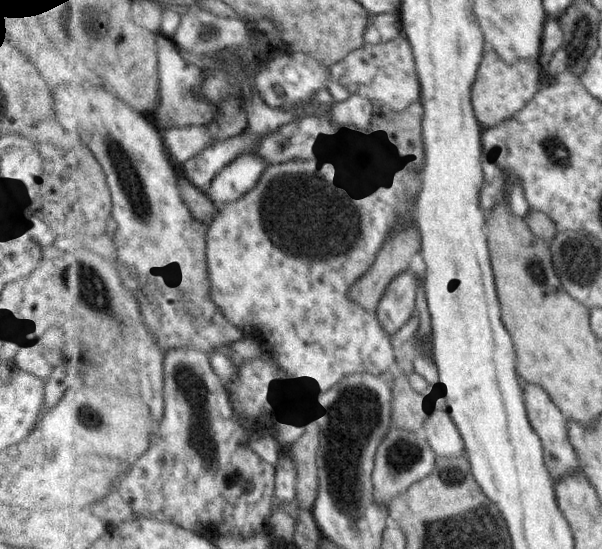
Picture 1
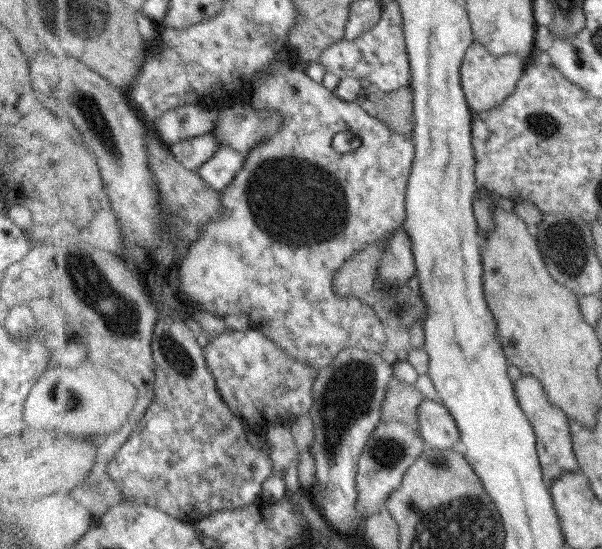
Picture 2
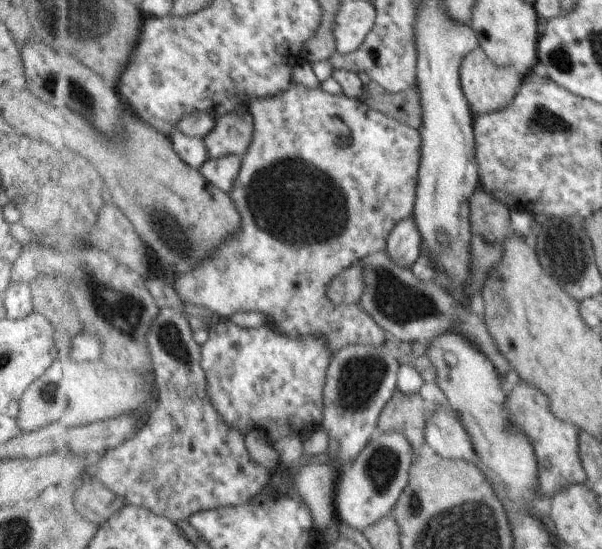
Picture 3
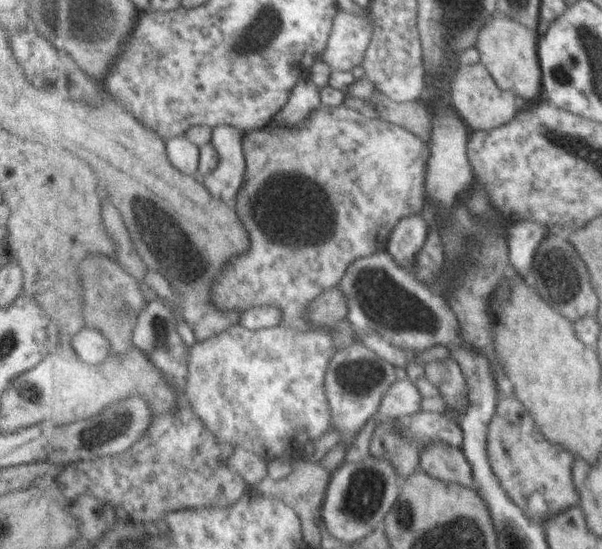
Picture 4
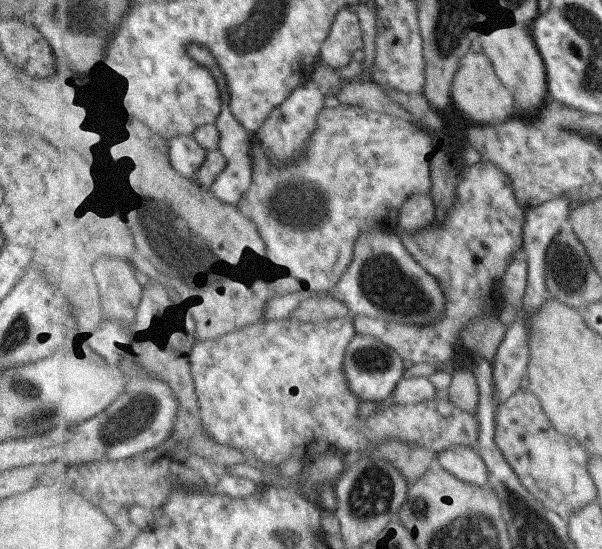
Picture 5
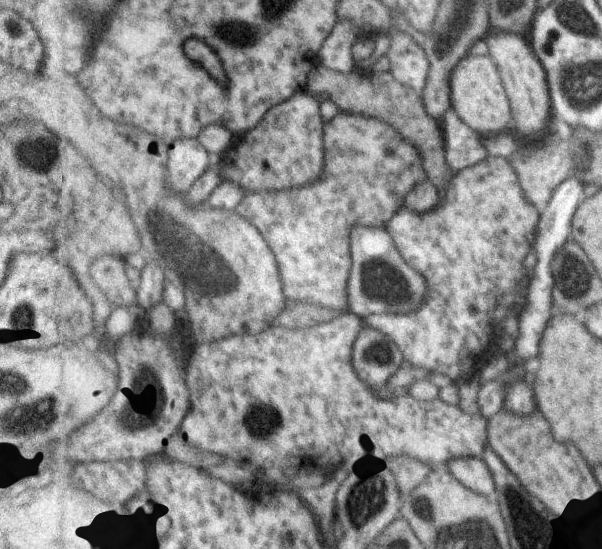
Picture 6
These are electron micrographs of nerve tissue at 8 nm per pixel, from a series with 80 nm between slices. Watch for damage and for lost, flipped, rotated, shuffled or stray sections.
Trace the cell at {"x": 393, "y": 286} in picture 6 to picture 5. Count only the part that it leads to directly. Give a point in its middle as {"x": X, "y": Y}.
{"x": 385, "y": 283}

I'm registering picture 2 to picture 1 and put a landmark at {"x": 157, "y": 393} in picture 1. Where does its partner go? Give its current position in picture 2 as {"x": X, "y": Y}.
{"x": 145, "y": 377}

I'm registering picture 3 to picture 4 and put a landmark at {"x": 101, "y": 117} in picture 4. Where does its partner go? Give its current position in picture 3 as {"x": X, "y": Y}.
{"x": 103, "y": 115}

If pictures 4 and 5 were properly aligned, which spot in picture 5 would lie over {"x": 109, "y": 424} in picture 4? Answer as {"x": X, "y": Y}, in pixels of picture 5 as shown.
{"x": 119, "y": 422}

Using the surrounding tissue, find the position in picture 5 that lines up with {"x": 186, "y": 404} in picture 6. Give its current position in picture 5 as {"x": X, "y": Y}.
{"x": 186, "y": 404}

